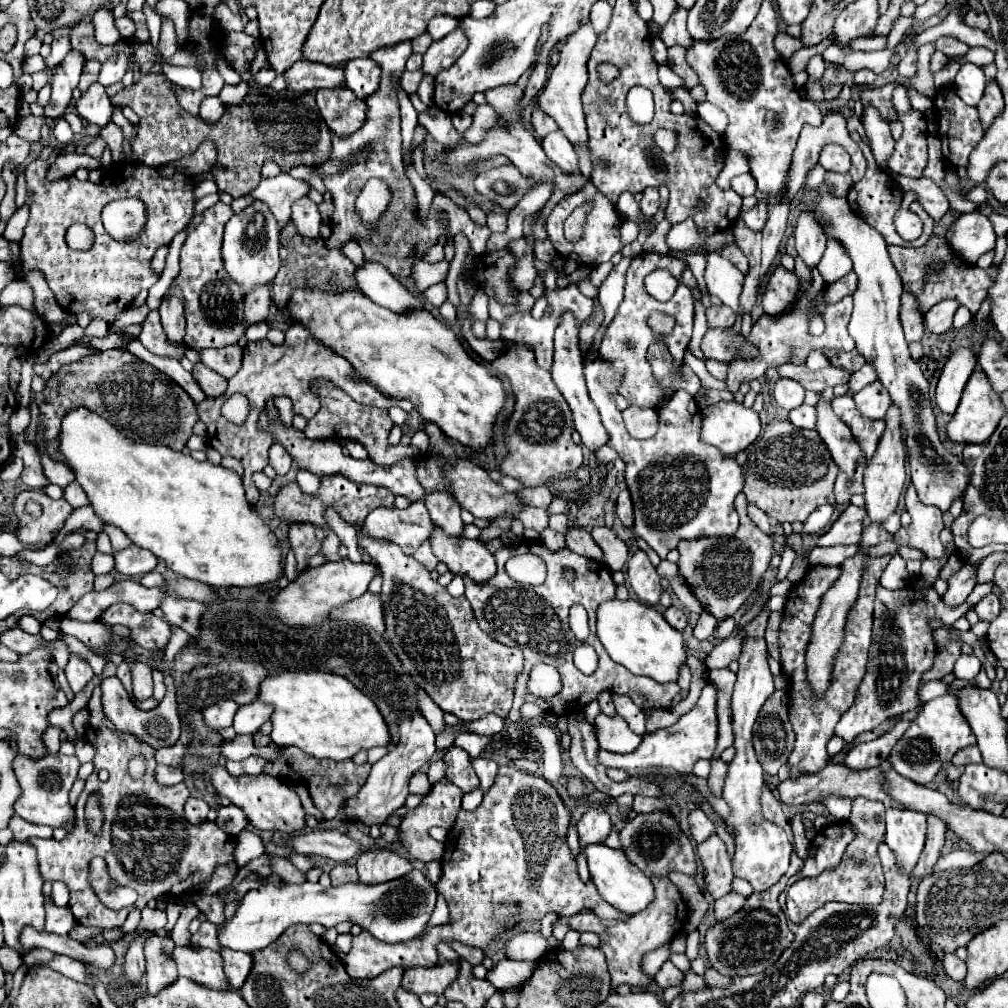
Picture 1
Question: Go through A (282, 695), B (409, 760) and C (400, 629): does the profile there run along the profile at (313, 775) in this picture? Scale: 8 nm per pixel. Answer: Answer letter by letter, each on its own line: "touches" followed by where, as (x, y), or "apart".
A: touches (315, 756)
B: touches (359, 789)
C: apart

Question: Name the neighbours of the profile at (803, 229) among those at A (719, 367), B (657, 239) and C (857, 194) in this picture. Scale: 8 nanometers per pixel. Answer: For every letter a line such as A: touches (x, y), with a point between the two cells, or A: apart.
A: apart
B: apart
C: apart

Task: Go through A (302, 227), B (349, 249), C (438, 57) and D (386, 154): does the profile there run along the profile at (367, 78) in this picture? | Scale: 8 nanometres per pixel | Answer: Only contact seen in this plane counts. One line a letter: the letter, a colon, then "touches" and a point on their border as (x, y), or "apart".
A: apart
B: apart
C: apart
D: touches (379, 76)

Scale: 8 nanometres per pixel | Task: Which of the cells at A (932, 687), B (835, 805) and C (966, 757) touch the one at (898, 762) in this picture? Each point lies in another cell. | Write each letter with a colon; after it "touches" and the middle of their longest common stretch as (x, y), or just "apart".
A: touches (936, 696)
B: apart
C: touches (959, 749)

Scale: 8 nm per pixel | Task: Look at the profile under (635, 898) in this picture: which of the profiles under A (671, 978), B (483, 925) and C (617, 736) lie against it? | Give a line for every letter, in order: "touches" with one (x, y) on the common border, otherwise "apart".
A: apart
B: touches (605, 900)
C: apart

